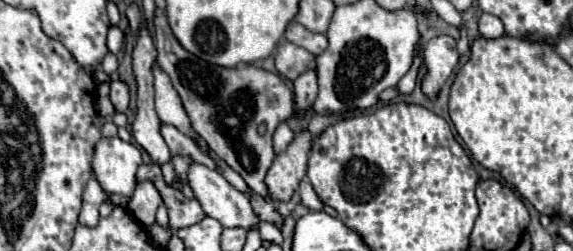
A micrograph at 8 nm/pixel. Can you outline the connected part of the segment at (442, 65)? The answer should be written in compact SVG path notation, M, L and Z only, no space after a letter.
M437 35L423 47L423 63L427 67L421 79L421 91L429 99L437 99L441 87L459 63L457 41L449 35Z

